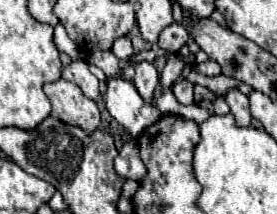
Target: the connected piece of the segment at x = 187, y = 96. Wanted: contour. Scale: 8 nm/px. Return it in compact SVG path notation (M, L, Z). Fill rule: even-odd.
M177 80L175 84L175 98L179 104L193 104L193 84L189 80Z

